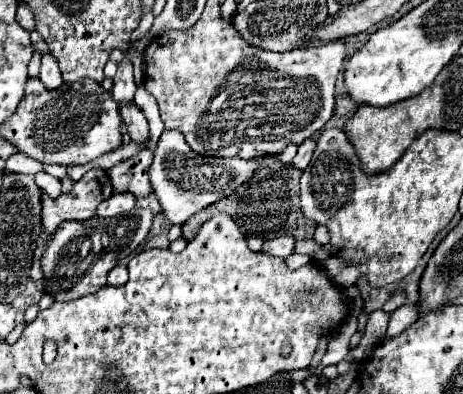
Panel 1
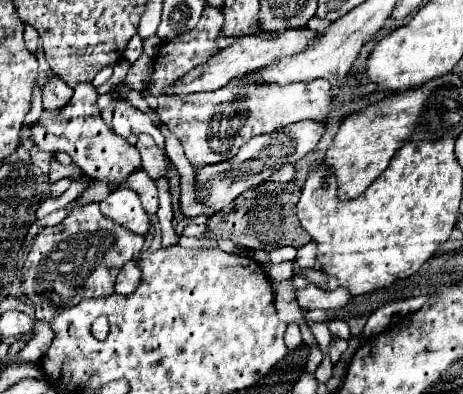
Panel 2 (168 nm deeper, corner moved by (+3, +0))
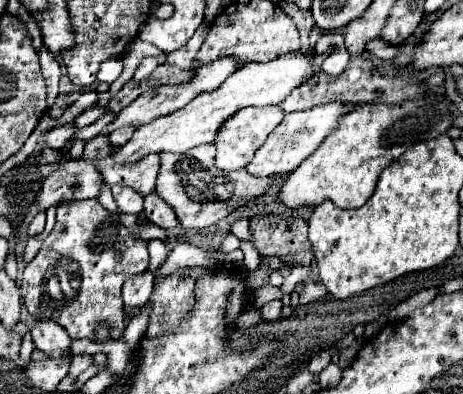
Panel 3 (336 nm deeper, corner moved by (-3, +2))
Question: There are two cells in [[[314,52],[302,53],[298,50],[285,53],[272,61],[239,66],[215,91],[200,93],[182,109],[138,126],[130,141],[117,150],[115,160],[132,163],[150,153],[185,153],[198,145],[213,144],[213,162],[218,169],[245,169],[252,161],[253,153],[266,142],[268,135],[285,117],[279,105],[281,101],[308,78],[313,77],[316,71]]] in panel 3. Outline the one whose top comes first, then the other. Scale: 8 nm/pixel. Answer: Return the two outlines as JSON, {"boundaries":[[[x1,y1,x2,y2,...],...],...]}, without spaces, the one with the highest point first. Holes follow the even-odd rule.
{"boundaries":[[[298,50,285,53,272,61,251,62,239,66,235,73,225,79,215,91,200,93,182,109,138,126,130,141,117,150,115,160,132,163,150,153,185,153,198,145,213,144,215,134,223,121,234,115,236,111,249,106,263,107,280,104,289,93,304,84,308,78,313,77,316,71,314,52,302,53]],[[279,104,263,107,249,106,236,111,234,115,223,121,215,134,213,141,215,147,214,165,224,171,245,169,246,165,252,161,253,153,263,145,263,142,266,142,268,135,280,125,283,117,285,117,285,113]]]}

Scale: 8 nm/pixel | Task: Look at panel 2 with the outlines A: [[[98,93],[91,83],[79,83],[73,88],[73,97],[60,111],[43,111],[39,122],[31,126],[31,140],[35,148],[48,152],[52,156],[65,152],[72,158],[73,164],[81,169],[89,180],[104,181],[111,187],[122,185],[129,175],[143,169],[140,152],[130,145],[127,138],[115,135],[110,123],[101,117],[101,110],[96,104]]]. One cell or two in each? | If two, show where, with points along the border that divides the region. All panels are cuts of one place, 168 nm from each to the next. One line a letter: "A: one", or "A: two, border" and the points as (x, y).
A: one

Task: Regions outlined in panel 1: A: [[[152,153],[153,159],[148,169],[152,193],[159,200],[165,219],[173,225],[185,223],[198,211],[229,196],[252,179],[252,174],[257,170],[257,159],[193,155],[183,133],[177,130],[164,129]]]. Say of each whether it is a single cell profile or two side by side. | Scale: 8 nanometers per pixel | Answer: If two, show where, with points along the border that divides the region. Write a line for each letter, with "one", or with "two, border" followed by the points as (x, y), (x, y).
A: one

